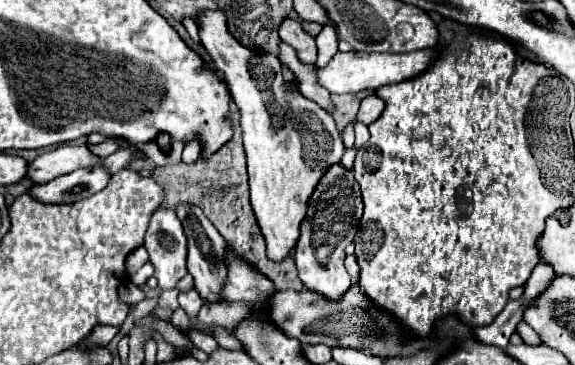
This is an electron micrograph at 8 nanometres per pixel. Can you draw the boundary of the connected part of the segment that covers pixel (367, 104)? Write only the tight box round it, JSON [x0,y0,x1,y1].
[357,94,385,126]

